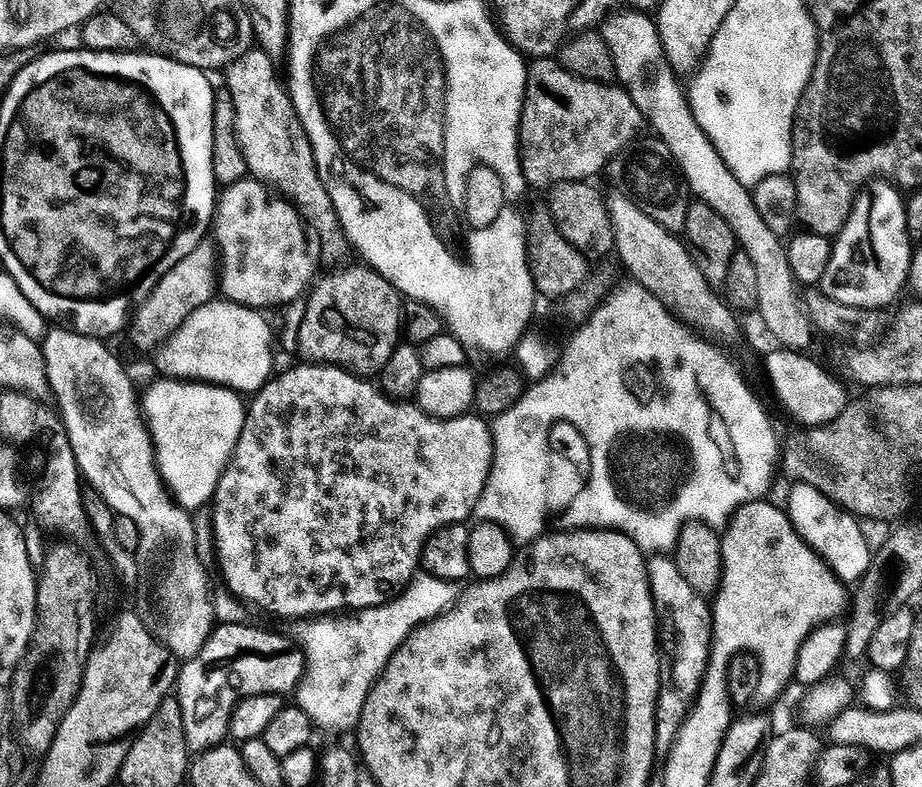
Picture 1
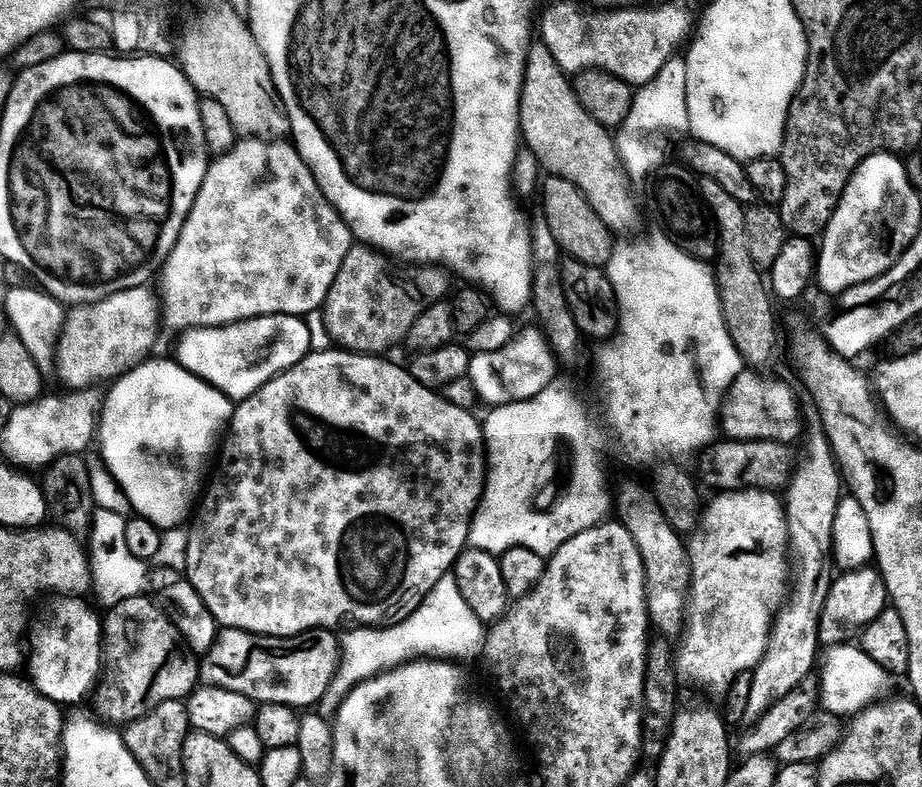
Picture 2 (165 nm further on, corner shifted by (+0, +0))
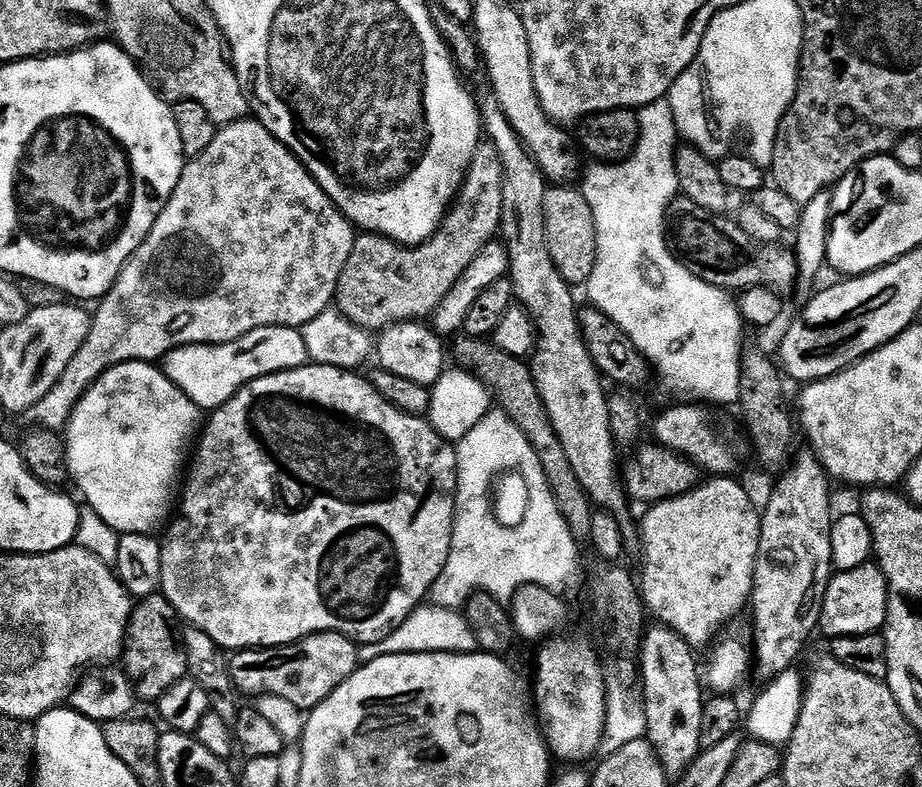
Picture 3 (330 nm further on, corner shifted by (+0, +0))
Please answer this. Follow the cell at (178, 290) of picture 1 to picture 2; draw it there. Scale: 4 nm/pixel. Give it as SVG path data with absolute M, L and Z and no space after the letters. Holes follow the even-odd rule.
M151 287L131 288L125 292L119 292L108 300L101 300L99 304L80 306L76 312L67 317L64 326L64 335L61 336L58 345L58 365L60 364L60 376L66 380L72 388L84 388L87 384L96 384L99 380L115 382L133 368L139 367L153 355L152 347L156 344L156 331L160 324L152 316L160 316L162 304L152 293Z

